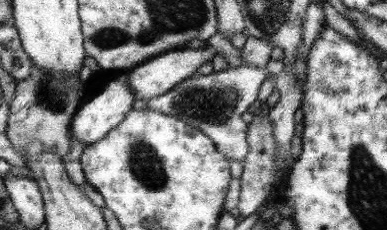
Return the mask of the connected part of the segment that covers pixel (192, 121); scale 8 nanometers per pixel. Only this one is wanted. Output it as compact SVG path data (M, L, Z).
M245 63L237 68L229 67L227 70L213 71L208 75L196 75L189 80L182 81L181 84L177 84L170 92L147 100L146 108L160 111L171 117L179 118L179 121L184 121L187 125L195 126L206 133L207 137L212 138L217 148L226 154L231 161L242 161L243 163L249 153L249 129L241 121L241 113L245 113L247 107L257 99L257 91L259 91L261 83L265 81L265 75L267 73L261 71L258 66Z

